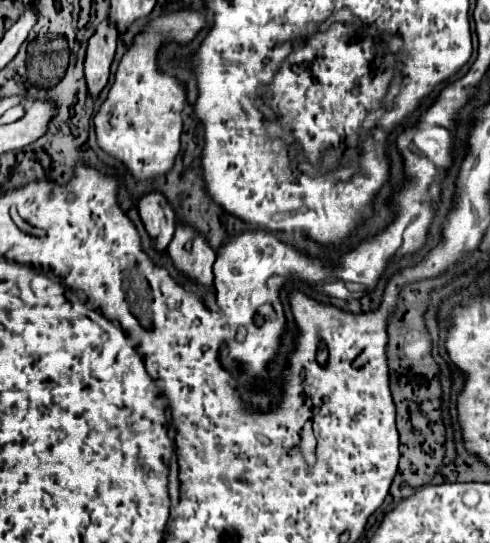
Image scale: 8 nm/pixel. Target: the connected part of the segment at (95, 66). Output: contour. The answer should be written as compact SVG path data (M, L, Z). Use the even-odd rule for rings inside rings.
M108 21L100 23L100 29L90 37L84 57L84 77L88 87L106 87L110 77L110 65L114 59L118 31Z

